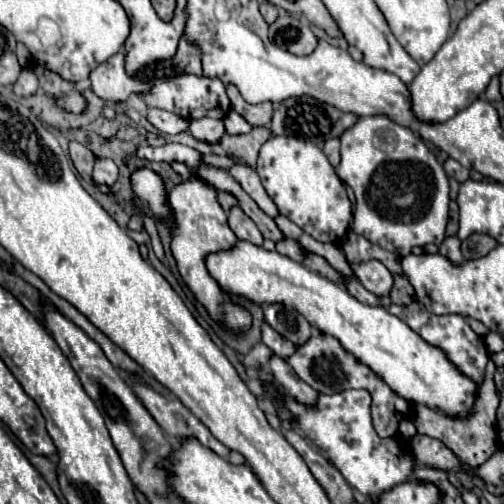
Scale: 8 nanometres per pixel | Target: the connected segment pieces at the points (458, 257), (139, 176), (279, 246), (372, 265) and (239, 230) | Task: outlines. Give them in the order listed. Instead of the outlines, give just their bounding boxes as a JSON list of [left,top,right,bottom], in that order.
[[440,236,466,264],[132,168,172,222],[276,238,304,262],[352,260,392,296],[228,206,262,246]]

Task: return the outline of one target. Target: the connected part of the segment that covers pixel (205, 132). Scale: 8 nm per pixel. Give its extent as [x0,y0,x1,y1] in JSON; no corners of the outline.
[188,118,226,144]

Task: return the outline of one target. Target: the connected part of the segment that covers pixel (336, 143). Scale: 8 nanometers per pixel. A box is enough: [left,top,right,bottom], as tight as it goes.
[324,138,340,166]

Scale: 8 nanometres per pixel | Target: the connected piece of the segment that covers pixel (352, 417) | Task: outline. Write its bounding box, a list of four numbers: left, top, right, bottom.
[284,390,412,498]

